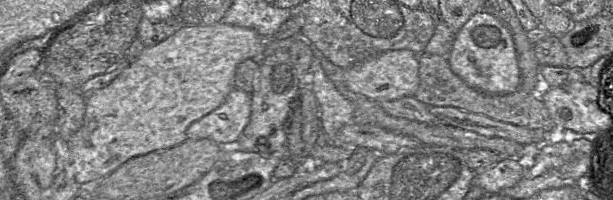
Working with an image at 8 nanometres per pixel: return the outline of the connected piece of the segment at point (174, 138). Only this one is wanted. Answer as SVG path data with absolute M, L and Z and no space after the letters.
M218 23L210 26L183 26L157 45L145 47L139 58L131 63L109 85L85 95L86 110L83 125L68 141L71 153L72 174L76 182L83 184L97 178L105 178L124 162L133 157L144 155L152 151L168 149L183 143L187 139L186 130L188 126L219 107L231 90L235 88L233 81L237 65L246 59L253 59L258 63L261 62L265 57L263 56L265 43L266 40L259 36L253 29Z

